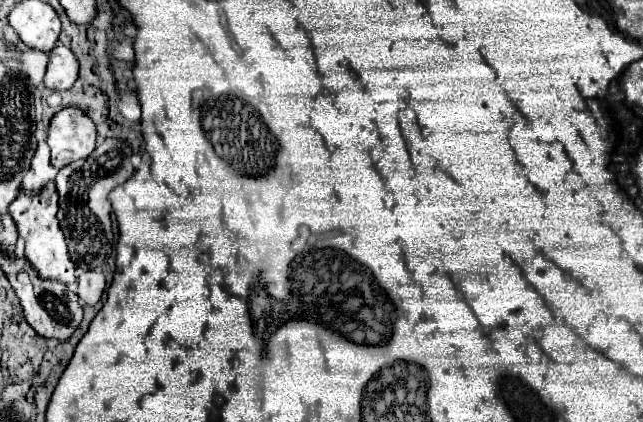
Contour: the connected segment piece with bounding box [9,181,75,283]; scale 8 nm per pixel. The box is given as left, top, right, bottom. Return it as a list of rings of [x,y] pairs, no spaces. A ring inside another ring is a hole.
[[[47,183],[39,189],[37,195],[25,195],[23,189],[19,191],[17,199],[11,203],[9,213],[17,225],[17,231],[21,237],[25,237],[25,257],[27,261],[39,271],[41,277],[61,281],[61,283],[73,283],[75,281],[75,263],[71,261],[67,253],[65,235],[61,231],[57,211],[59,211],[59,193],[55,191],[55,183]]]

